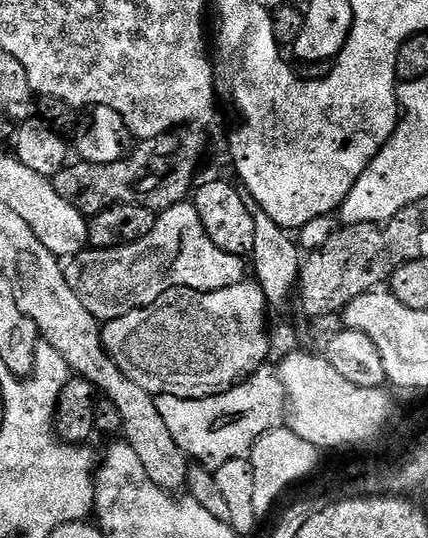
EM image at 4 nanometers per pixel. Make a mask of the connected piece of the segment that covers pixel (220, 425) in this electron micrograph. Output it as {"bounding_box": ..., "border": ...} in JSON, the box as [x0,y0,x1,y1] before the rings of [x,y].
{"bounding_box":[157,364,284,473],"border":[[[264,364],[238,386],[205,398],[181,398],[159,394],[157,410],[165,416],[173,440],[192,461],[214,473],[229,460],[247,458],[262,434],[284,421],[284,394],[278,373]]]}

